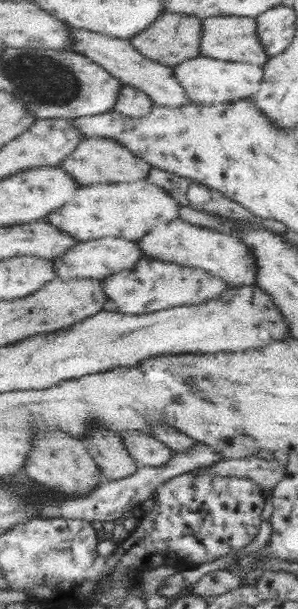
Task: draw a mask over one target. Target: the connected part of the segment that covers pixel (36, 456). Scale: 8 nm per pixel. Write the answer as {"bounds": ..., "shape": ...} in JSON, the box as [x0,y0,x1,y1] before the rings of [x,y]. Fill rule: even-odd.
{"bounds":[26,432,104,499],"shape":[[[42,432],[36,438],[32,450],[34,452],[30,452],[26,462],[26,474],[55,492],[77,499],[89,495],[104,479],[102,469],[90,454],[85,441],[78,440],[70,432]]]}

